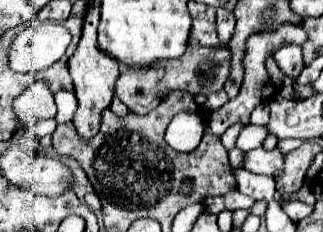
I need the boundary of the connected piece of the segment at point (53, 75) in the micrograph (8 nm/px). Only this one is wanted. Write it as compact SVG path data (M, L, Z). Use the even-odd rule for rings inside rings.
M70 46L66 50L66 56L60 58L60 62L56 62L52 68L48 70L42 70L42 72L36 72L34 78L36 80L44 80L52 92L58 92L58 90L72 90L72 78L68 74L68 58L72 56L76 46Z

